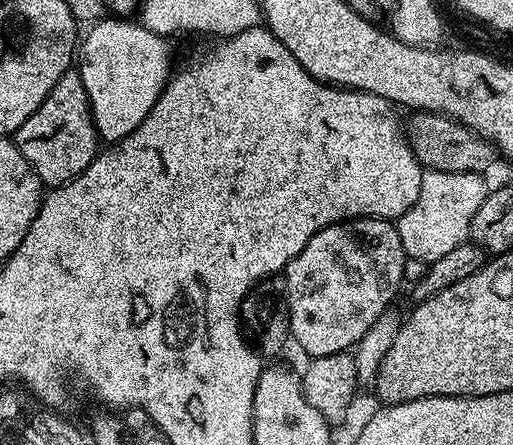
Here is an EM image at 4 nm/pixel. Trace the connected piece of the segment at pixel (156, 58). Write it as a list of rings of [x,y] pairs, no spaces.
[[[104,18],[89,28],[92,29],[89,30],[88,37],[85,40],[83,37],[78,48],[78,71],[82,86],[86,86],[97,137],[101,141],[108,140],[104,142],[115,142],[126,138],[144,121],[146,114],[150,114],[162,90],[168,85],[168,77],[174,68],[172,48],[168,45],[171,43],[165,37],[146,30],[140,23],[128,18]]]

